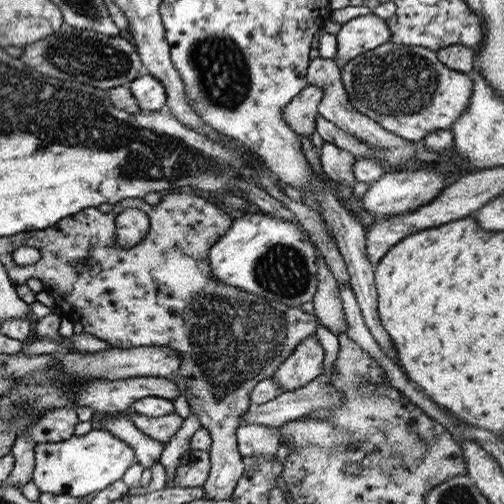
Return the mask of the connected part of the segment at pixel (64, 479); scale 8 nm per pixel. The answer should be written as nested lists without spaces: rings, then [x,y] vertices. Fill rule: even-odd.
[[[92,429],[86,435],[73,435],[64,441],[35,443],[34,450],[35,467],[31,480],[38,490],[81,499],[120,480],[125,470],[137,462],[134,450],[106,429]]]

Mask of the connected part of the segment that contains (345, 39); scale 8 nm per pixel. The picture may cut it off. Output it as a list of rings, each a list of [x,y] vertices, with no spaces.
[[[373,13],[354,17],[344,23],[337,36],[336,59],[342,67],[354,57],[390,40],[387,21]]]

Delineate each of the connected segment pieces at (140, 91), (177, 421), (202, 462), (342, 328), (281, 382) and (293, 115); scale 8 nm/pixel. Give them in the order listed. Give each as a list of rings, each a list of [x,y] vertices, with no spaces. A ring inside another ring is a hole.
[[[148,72],[135,78],[129,86],[136,103],[144,111],[156,112],[165,109],[167,101],[164,85]]]
[[[138,413],[130,414],[128,418],[143,434],[153,440],[166,444],[182,427],[183,419],[178,413],[160,416],[158,418],[144,416]]]
[[[192,450],[180,457],[174,473],[174,487],[202,487],[211,469],[209,451]]]
[[[312,239],[308,240],[314,245],[316,263],[318,263],[317,290],[313,297],[314,316],[316,316],[319,326],[324,326],[336,335],[344,334],[348,330],[348,321],[346,321],[346,313],[344,313],[339,284],[334,278],[332,270],[326,266],[326,260],[318,252],[316,244],[312,242]]]
[[[313,333],[278,367],[273,374],[274,382],[282,393],[298,390],[322,374],[324,357],[324,348]]]
[[[308,85],[282,109],[284,122],[299,136],[312,136],[316,132],[316,114],[322,100],[322,88]]]

